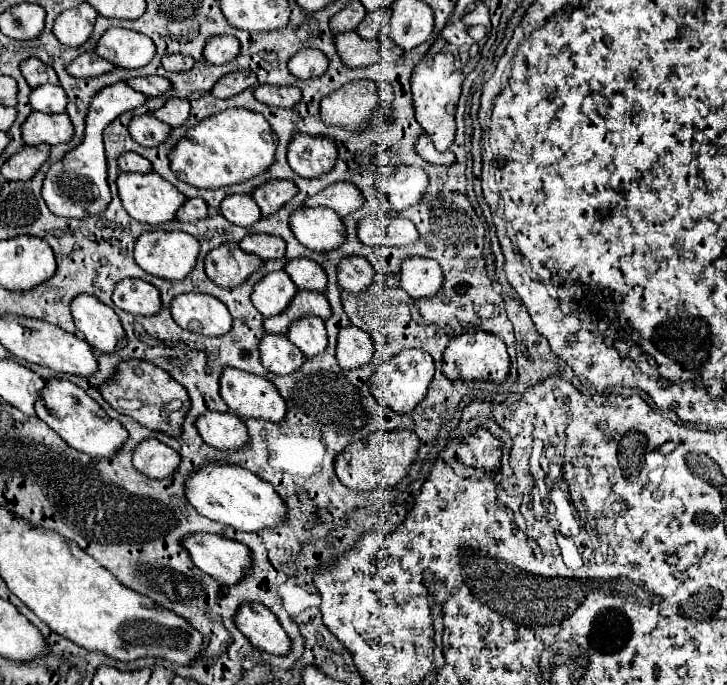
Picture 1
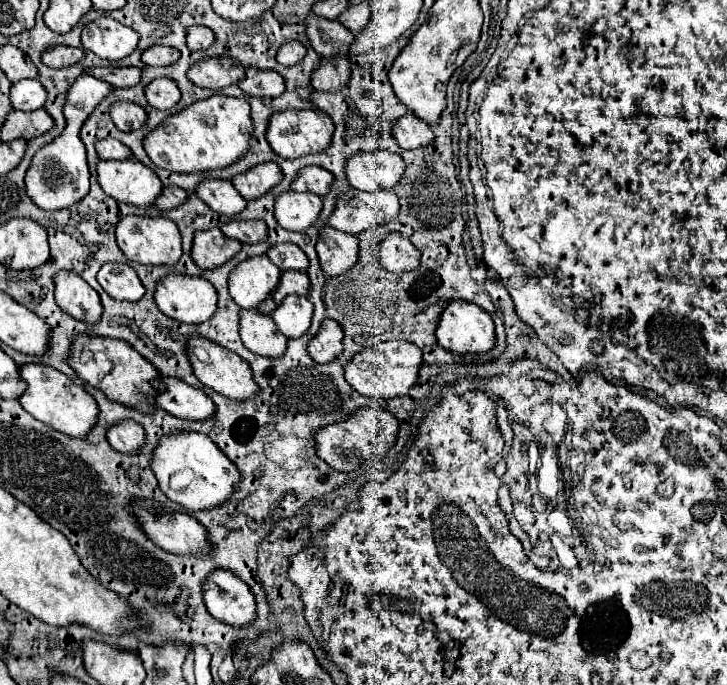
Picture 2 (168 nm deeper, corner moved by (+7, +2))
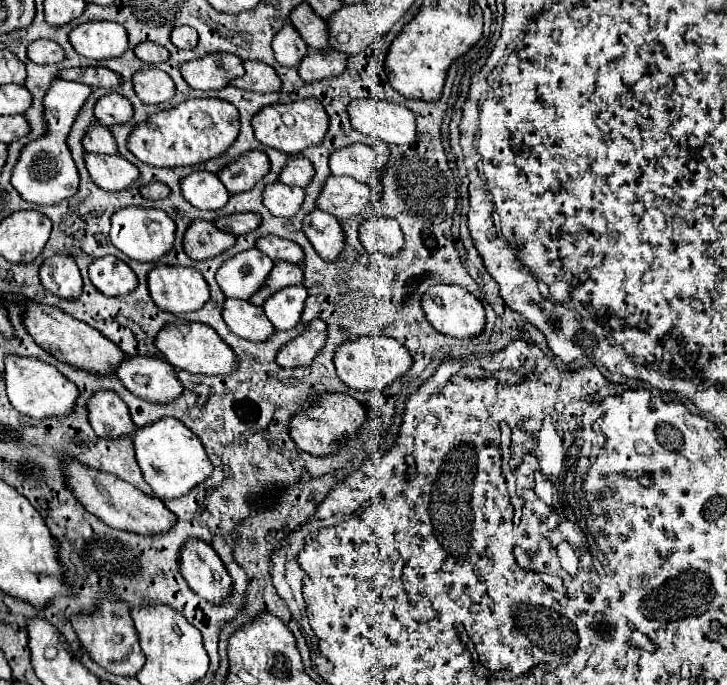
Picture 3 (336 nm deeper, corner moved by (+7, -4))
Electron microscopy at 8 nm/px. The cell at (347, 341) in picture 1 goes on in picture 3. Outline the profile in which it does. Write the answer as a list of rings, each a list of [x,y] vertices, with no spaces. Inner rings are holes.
[[[313,320],[301,336],[297,336],[285,348],[281,348],[277,364],[281,364],[283,368],[309,366],[315,360],[315,356],[323,350],[325,342],[327,342],[327,324],[323,320]]]

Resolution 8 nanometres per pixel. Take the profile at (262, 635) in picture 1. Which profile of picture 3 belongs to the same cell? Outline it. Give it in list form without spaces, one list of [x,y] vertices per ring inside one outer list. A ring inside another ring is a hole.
[[[189,540],[181,552],[181,574],[191,590],[211,604],[225,604],[233,592],[233,580],[221,558],[201,540]]]

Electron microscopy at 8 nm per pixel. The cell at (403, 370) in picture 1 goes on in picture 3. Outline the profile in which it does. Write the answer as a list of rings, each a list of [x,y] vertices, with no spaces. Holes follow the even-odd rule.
[[[361,336],[353,342],[345,342],[335,352],[335,368],[339,380],[345,382],[349,388],[361,392],[373,392],[373,390],[385,392],[397,378],[407,374],[411,366],[413,358],[407,352],[407,348],[397,340],[385,336]]]

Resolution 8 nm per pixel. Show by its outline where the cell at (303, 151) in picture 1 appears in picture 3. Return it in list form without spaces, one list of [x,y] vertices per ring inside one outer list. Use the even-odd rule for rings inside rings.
[[[303,100],[303,102],[291,102],[291,104],[273,104],[261,110],[253,118],[253,130],[261,144],[275,148],[285,154],[299,154],[309,146],[319,146],[325,132],[329,128],[327,112],[323,110],[319,100]]]

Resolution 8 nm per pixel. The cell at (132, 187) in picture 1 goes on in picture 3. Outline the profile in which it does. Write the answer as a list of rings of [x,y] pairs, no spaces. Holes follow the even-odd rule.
[[[87,154],[85,164],[93,182],[107,192],[127,190],[139,178],[137,166],[133,166],[119,154],[113,154],[113,156]]]

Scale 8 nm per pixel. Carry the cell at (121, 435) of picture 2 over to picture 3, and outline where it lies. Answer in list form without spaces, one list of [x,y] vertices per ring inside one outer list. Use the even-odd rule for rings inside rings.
[[[97,392],[89,398],[89,422],[95,434],[103,440],[117,440],[117,438],[133,438],[137,426],[131,420],[129,408],[115,392]]]

